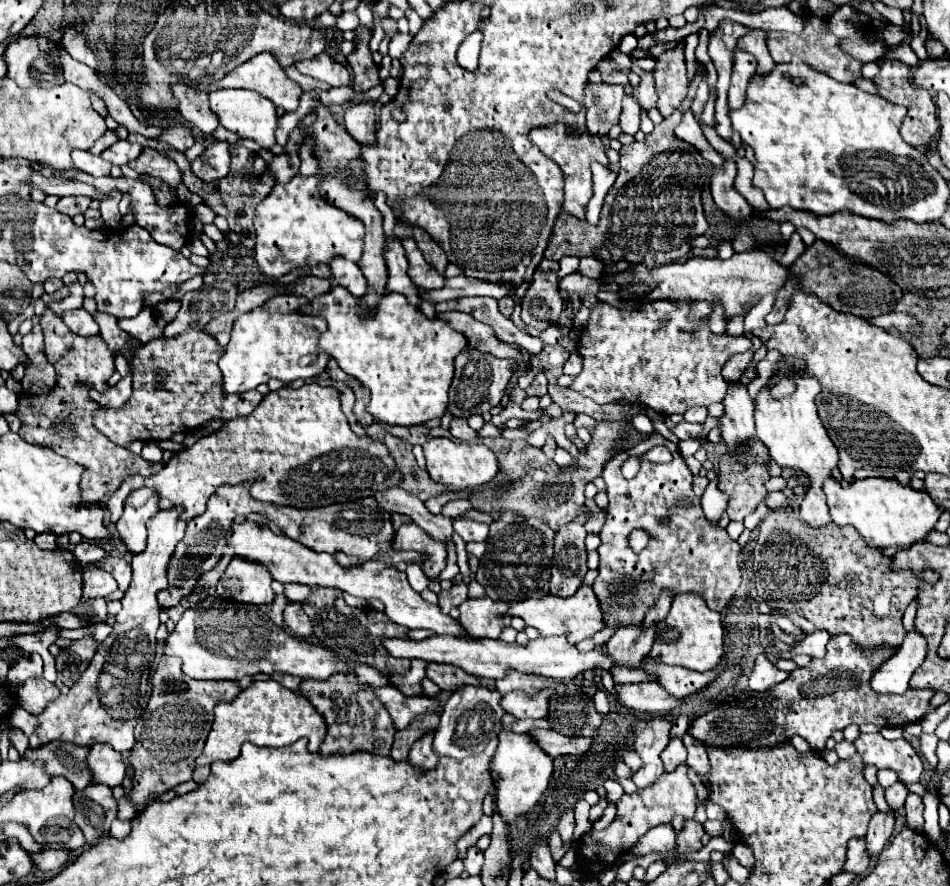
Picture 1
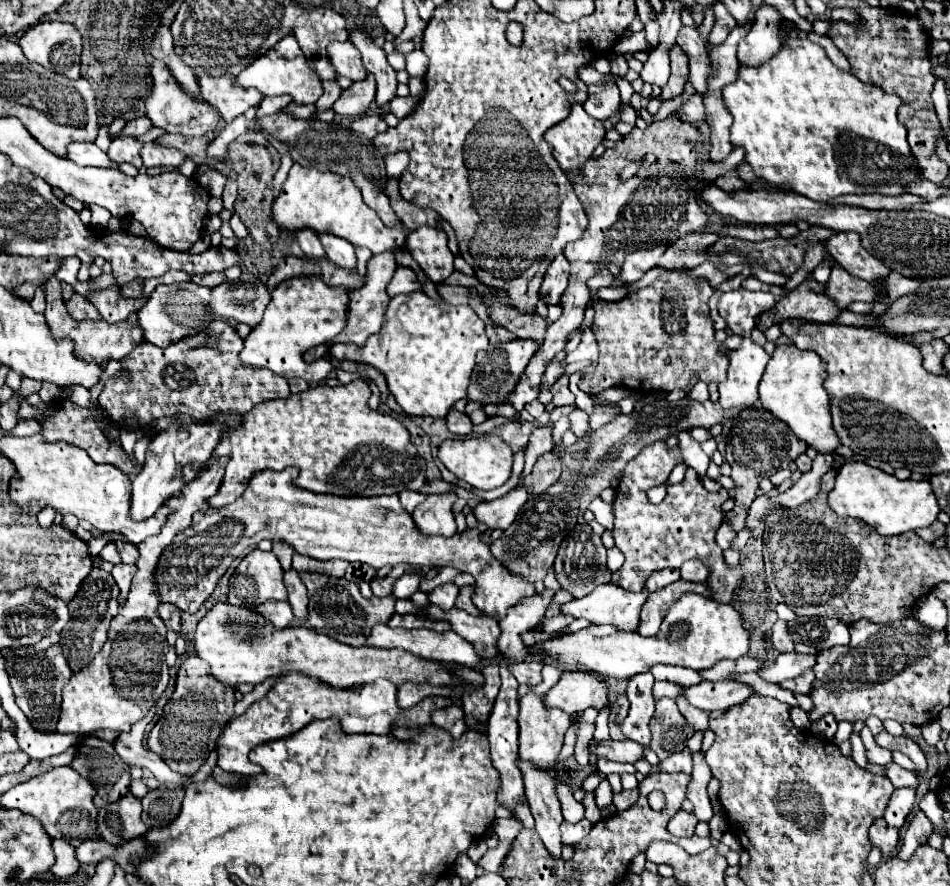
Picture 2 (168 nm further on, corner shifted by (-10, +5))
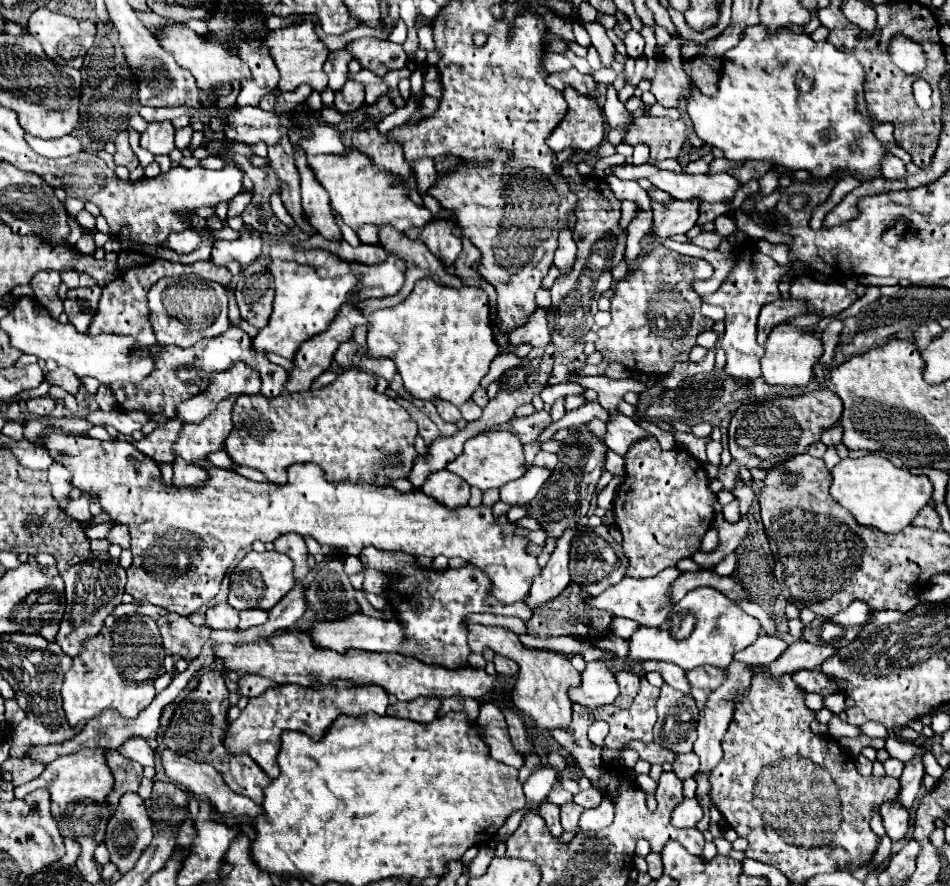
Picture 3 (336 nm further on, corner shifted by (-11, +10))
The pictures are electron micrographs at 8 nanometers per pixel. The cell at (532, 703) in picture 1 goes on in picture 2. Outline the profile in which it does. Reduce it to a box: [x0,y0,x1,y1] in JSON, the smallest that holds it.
[545,671,609,715]

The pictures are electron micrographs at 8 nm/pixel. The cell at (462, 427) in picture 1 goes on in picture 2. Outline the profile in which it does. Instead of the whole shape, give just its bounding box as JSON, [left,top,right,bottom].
[445,409,473,435]

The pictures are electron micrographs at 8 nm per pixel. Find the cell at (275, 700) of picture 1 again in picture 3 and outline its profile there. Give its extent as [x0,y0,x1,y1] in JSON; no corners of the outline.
[224,682,388,778]

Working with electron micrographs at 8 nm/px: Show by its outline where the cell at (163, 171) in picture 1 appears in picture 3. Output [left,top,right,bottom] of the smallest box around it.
[140,122,174,154]

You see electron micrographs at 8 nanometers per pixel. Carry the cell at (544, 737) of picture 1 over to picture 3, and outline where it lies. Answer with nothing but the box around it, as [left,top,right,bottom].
[626,740,676,764]

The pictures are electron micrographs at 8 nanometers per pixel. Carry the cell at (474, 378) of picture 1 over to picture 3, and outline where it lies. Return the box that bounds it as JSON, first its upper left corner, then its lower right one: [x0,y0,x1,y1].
[510,308,550,350]

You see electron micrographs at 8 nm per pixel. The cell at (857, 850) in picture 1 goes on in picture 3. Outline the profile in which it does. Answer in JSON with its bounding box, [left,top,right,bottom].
[880,800,910,842]

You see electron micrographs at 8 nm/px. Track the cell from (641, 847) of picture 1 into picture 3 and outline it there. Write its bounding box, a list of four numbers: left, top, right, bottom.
[670,798,702,828]

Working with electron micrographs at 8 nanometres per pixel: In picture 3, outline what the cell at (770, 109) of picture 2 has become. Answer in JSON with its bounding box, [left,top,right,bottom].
[688,24,890,180]

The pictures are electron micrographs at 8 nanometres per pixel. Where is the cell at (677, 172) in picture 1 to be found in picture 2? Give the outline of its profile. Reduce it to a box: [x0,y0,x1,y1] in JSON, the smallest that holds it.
[531,115,707,369]

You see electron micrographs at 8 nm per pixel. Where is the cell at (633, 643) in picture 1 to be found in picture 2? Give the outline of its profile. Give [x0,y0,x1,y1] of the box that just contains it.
[639,581,711,637]

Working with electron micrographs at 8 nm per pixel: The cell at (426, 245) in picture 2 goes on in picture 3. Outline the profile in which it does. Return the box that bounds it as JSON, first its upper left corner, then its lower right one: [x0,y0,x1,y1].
[406,218,462,268]

